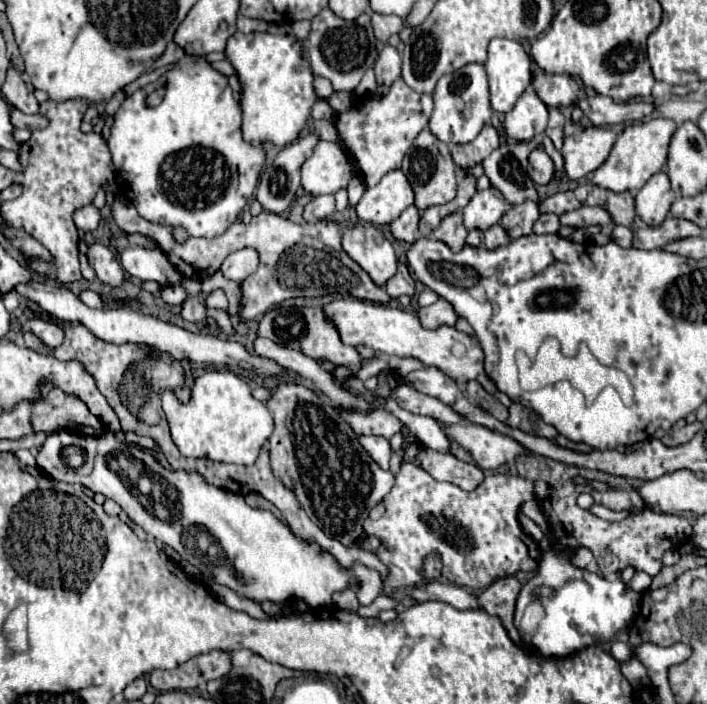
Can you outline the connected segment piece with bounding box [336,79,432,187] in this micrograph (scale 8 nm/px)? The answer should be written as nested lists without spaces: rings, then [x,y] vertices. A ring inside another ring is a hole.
[[[396,79],[384,97],[368,97],[352,105],[350,111],[336,117],[336,129],[362,169],[366,187],[374,187],[382,175],[402,167],[404,153],[412,147],[416,135],[428,125],[432,113],[432,95],[416,93],[404,79]]]

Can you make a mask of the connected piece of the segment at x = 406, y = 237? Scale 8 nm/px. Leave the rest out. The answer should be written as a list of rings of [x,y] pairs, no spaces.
[[[410,205],[398,219],[394,219],[388,227],[390,233],[394,235],[394,239],[398,241],[406,241],[406,243],[414,243],[416,241],[416,233],[418,233],[418,219],[420,213],[414,205]]]

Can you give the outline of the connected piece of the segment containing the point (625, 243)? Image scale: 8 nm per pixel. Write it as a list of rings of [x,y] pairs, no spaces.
[[[614,225],[614,231],[612,231],[612,239],[620,245],[620,247],[632,247],[632,239],[634,239],[634,233],[630,227],[622,227],[622,225]]]

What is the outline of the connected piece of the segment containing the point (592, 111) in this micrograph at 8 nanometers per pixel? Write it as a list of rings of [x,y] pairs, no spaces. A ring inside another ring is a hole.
[[[584,91],[582,99],[574,103],[584,111],[584,115],[594,123],[594,125],[614,125],[614,123],[624,123],[624,121],[640,121],[654,113],[658,109],[656,103],[646,103],[646,101],[632,101],[632,103],[614,103],[610,97],[594,95],[592,91]]]

